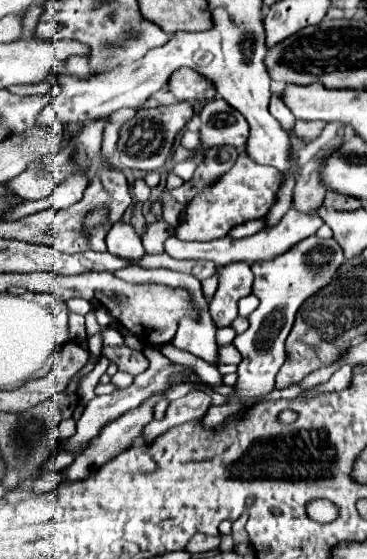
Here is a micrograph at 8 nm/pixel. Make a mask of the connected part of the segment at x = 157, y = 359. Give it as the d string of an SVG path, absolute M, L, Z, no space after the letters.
M144 347L142 353L144 353L146 359L150 361L150 367L148 367L144 373L140 373L140 375L136 377L136 381L134 381L128 389L114 391L112 395L94 397L94 399L86 405L82 417L78 419L78 429L76 429L76 433L74 433L70 439L66 439L66 441L62 441L62 439L58 441L58 451L68 451L68 453L78 455L80 451L84 451L84 449L90 445L90 441L92 441L110 421L114 421L116 417L120 417L120 415L124 415L124 413L128 413L128 411L132 411L132 409L136 409L136 407L140 407L140 405L142 405L146 399L150 399L154 393L166 391L166 389L170 389L172 385L182 385L182 383L196 385L198 391L204 391L206 395L212 397L212 405L224 405L224 403L228 401L228 397L224 397L224 395L212 391L212 387L204 385L204 381L196 375L194 369L190 369L190 367L186 367L186 365L176 365L176 363L172 363L170 359L166 359L160 351L156 351L156 349L152 349L152 347Z

